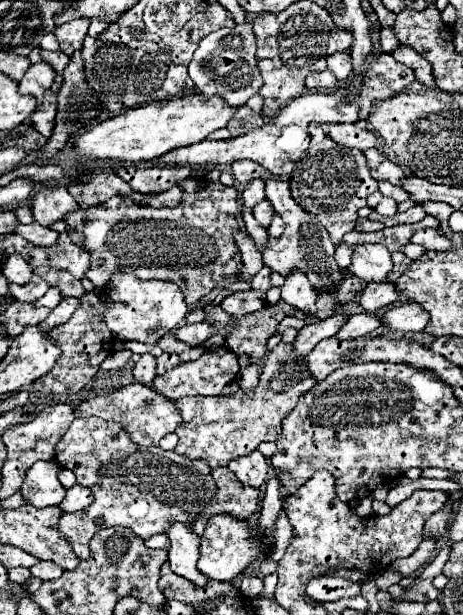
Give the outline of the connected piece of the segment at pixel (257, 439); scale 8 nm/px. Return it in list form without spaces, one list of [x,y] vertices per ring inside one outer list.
[[[278,343],[266,353],[256,389],[240,389],[228,397],[184,397],[176,401],[182,423],[176,429],[180,441],[174,451],[190,459],[206,459],[212,469],[224,467],[228,461],[254,451],[262,441],[276,441],[286,413],[290,413],[298,399],[314,385],[306,361],[292,355],[292,345]]]

